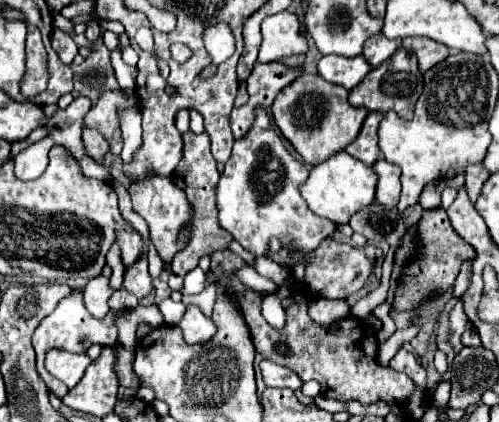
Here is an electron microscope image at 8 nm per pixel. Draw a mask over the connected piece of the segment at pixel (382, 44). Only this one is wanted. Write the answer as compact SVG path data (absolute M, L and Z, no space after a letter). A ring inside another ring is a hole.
M376 34L364 42L362 56L368 60L372 68L380 66L384 60L388 60L400 46L400 40L388 40L384 34Z

